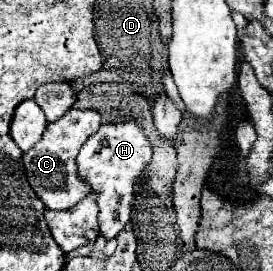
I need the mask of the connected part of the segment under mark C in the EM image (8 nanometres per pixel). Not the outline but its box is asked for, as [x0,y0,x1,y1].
[22,109,102,211]

